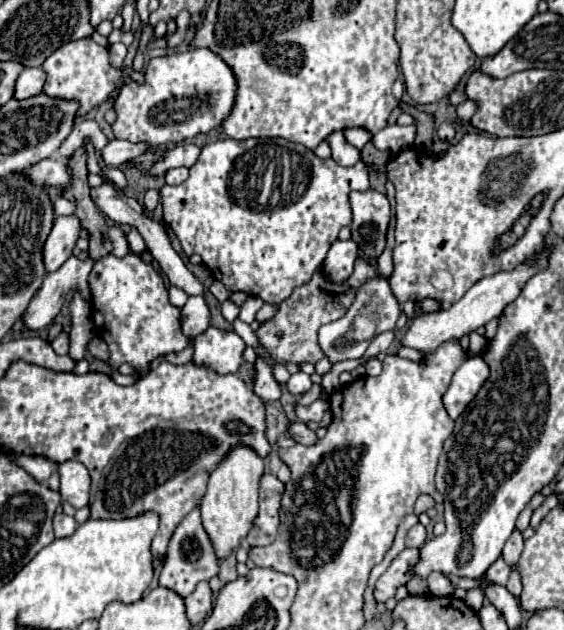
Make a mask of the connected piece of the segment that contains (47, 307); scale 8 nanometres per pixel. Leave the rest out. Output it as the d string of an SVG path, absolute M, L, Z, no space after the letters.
M71 255L57 271L47 273L39 293L31 299L23 315L25 325L35 331L47 327L59 313L63 305L63 295L67 295L68 291L80 292L85 301L91 304L91 289L87 281L91 267L93 267L91 259Z

